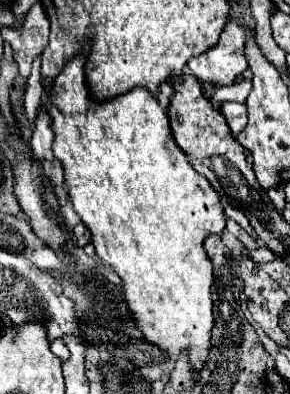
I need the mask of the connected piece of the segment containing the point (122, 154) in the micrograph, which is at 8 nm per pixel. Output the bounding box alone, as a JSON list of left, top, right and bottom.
[43,42,227,370]

